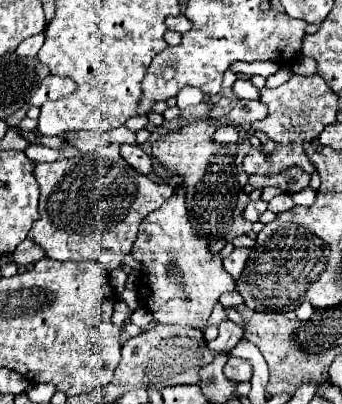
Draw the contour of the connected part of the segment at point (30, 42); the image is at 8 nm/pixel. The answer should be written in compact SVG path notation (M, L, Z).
M44 33L32 35L30 39L26 39L26 41L16 49L16 55L20 55L20 57L36 57L36 53L38 53L40 47L42 47L42 43L44 43Z

